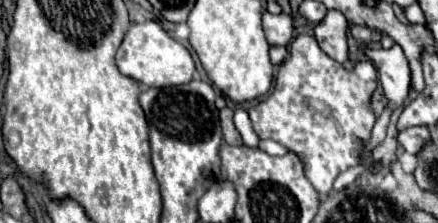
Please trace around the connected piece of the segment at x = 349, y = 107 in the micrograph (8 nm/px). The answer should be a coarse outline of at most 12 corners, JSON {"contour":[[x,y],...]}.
{"contour":[[297,36],[255,134],[325,198],[359,164],[377,70]]}

